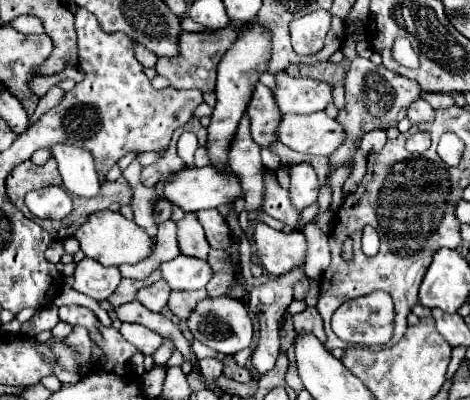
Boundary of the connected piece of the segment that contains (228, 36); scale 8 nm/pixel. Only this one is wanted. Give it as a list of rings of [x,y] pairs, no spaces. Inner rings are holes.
[[[220,29],[220,31],[206,31],[206,33],[182,33],[180,35],[180,53],[176,57],[158,57],[156,73],[166,77],[172,87],[176,89],[200,89],[202,93],[214,91],[216,85],[216,67],[222,55],[230,49],[236,41],[234,29]]]

